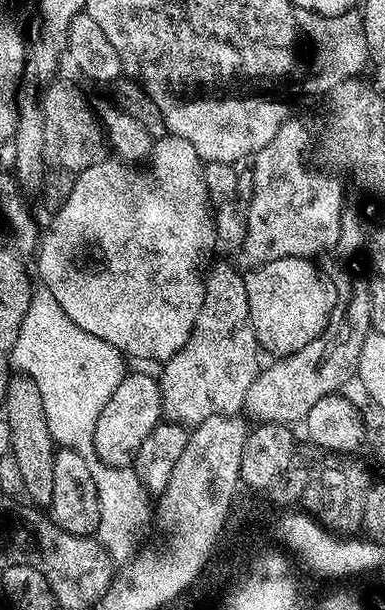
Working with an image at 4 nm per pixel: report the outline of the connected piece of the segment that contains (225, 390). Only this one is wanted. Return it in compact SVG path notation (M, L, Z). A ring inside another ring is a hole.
M213 265L210 269L208 266L204 278L205 298L199 311L199 319L195 319L195 327L187 343L183 343L183 347L171 360L164 362L162 369L165 370L159 373L161 412L164 420L186 427L199 425L209 416L236 414L243 406L251 383L263 369L255 327L251 323L251 307L247 303L247 287L243 273L233 265Z

